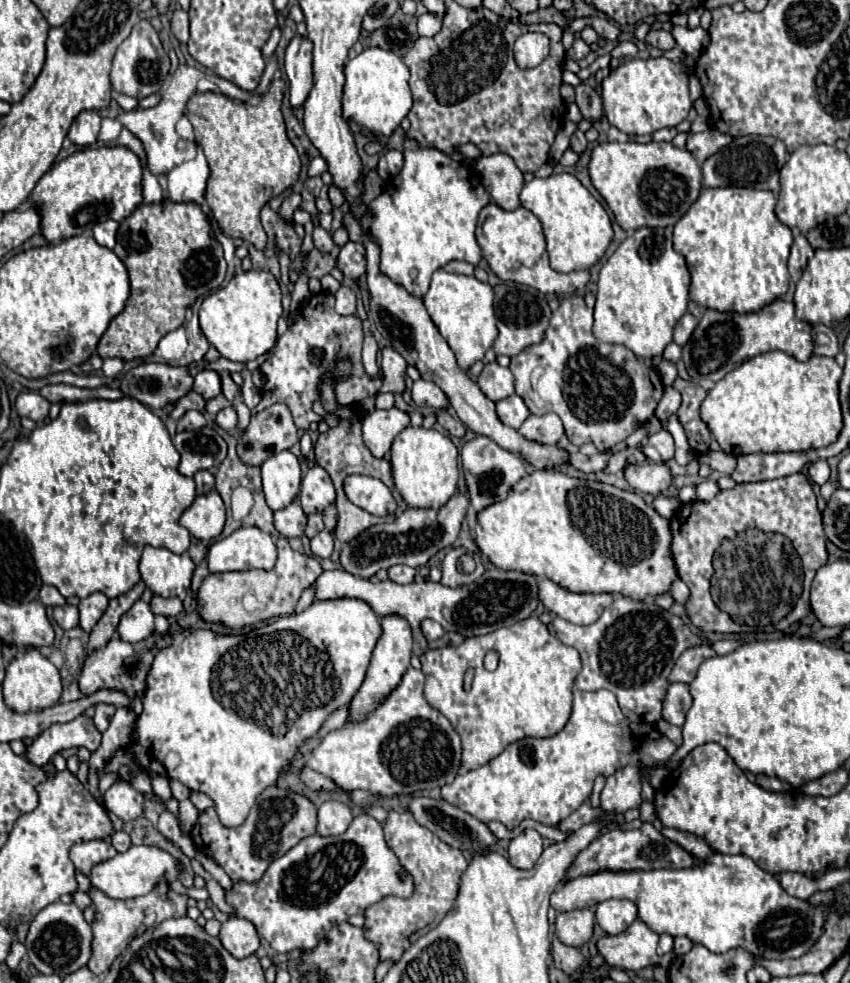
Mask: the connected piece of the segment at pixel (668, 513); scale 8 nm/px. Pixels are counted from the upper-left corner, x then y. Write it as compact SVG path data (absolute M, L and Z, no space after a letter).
M659 494L659 496L655 496L653 498L653 502L649 502L651 504L651 508L659 514L659 516L663 516L663 518L671 518L673 514L675 514L675 510L681 506L681 500L679 500L679 496L663 496L663 494Z

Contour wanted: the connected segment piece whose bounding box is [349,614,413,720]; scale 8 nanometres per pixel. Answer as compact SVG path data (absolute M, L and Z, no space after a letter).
M391 614L391 616L383 616L381 618L381 628L383 628L383 634L381 634L381 638L379 638L379 642L377 642L377 646L373 650L373 658L371 658L365 682L361 684L361 688L355 694L355 698L351 700L349 716L353 720L363 720L363 716L367 712L371 712L371 708L375 708L375 704L379 700L383 700L383 696L387 696L387 692L391 692L391 688L395 688L401 682L401 676L407 670L409 660L411 660L413 636L411 636L409 622L405 618L401 618L401 616Z

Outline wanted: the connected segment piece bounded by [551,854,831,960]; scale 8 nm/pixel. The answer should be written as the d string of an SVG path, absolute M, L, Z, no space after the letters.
M713 854L699 866L683 870L649 870L649 872L597 872L563 882L551 896L557 912L585 908L593 900L627 898L637 904L639 918L655 932L685 936L703 944L711 952L723 954L733 948L745 948L753 958L787 960L807 954L823 936L825 922L831 914L827 904L815 906L809 900L789 896L775 876L763 872L747 856L731 856L731 866L739 870L741 882L733 884L723 854Z

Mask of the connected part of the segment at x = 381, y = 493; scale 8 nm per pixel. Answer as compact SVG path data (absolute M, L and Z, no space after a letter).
M347 476L345 494L355 506L367 510L373 516L387 518L395 514L397 502L391 490L381 480L371 476Z

